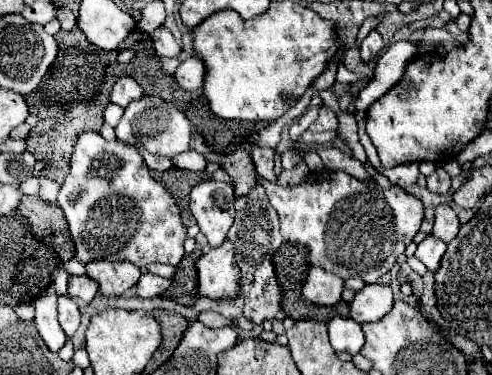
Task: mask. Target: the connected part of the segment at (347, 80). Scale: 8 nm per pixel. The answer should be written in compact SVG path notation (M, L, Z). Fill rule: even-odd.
M340 49L337 50L336 54L340 56L338 70L336 74L336 81L344 84L351 84L352 82L356 82L356 80L360 80L358 79L356 73L348 71L346 67L343 65L343 56L340 53Z

